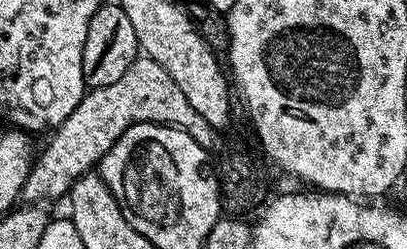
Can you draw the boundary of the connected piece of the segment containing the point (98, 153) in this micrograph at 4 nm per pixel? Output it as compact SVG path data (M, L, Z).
M139 57L132 61L132 65L128 65L128 70L124 72L124 77L120 77L120 81L112 81L112 85L89 88L76 105L76 109L68 113L63 123L57 124L53 132L55 135L47 141L43 151L41 148L40 154L35 158L34 165L24 181L20 196L21 202L26 205L46 205L49 199L58 199L61 195L62 198L69 196L72 184L82 175L93 172L109 150L116 145L117 139L130 126L137 123L160 123L180 129L188 133L188 137L192 137L192 141L196 141L196 145L200 145L207 153L214 153L218 147L218 139L220 139L219 132L215 131L212 125L208 125L208 121L204 121L204 117L196 113L196 109L192 109L188 97L184 97L184 93L180 90L180 85L176 85L176 81L172 81L172 77L164 73L162 66L151 59Z

